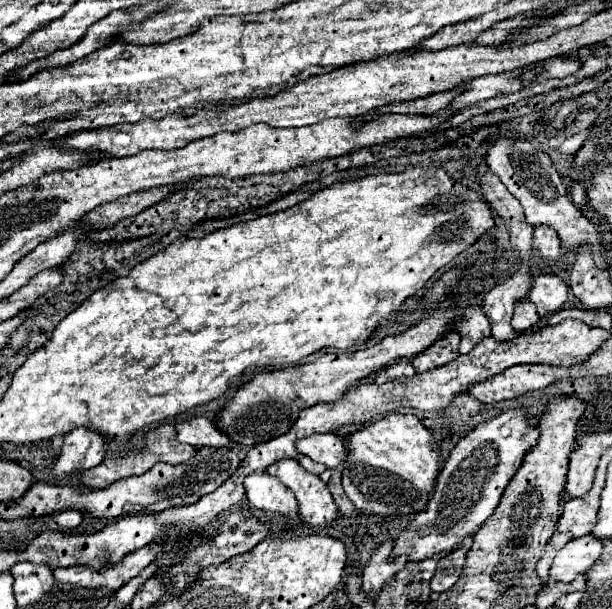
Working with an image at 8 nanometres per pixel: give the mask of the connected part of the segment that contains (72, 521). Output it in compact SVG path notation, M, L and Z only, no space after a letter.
M68 510L68 512L54 514L52 520L54 520L54 524L56 524L60 530L76 530L76 528L80 526L80 522L82 522L82 514Z

